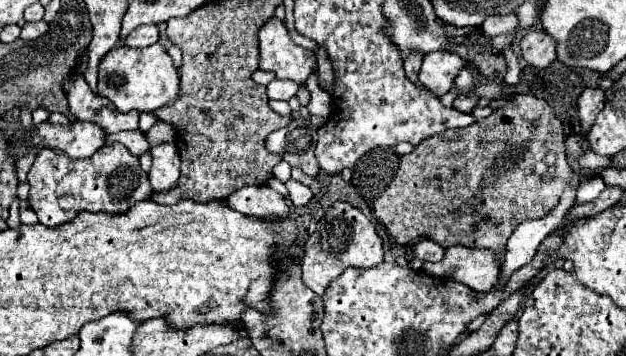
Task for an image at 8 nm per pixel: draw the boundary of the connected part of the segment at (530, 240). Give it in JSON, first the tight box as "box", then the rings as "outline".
{"box":[500,186,576,286],"outline":[[[571,186],[566,188],[561,196],[561,202],[557,204],[553,212],[549,212],[541,220],[523,222],[519,230],[511,234],[509,244],[505,248],[505,262],[500,270],[501,286],[507,282],[507,278],[511,276],[515,268],[521,268],[535,256],[541,240],[549,236],[555,228],[559,228],[559,222],[563,222],[563,216],[575,204],[576,190]]]}

